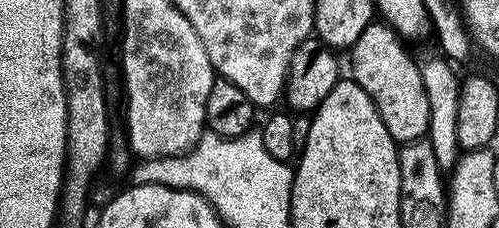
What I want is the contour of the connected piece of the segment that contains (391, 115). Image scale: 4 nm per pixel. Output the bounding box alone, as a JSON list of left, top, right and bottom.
[349,24,430,144]

